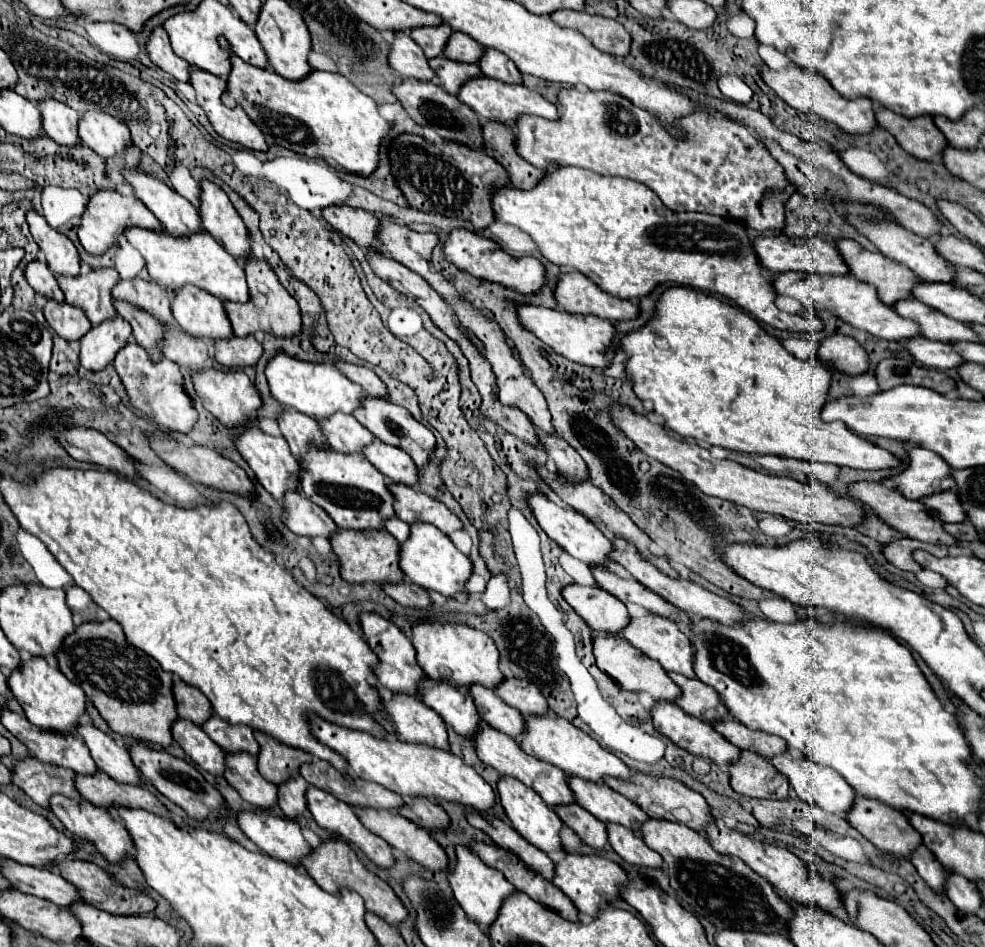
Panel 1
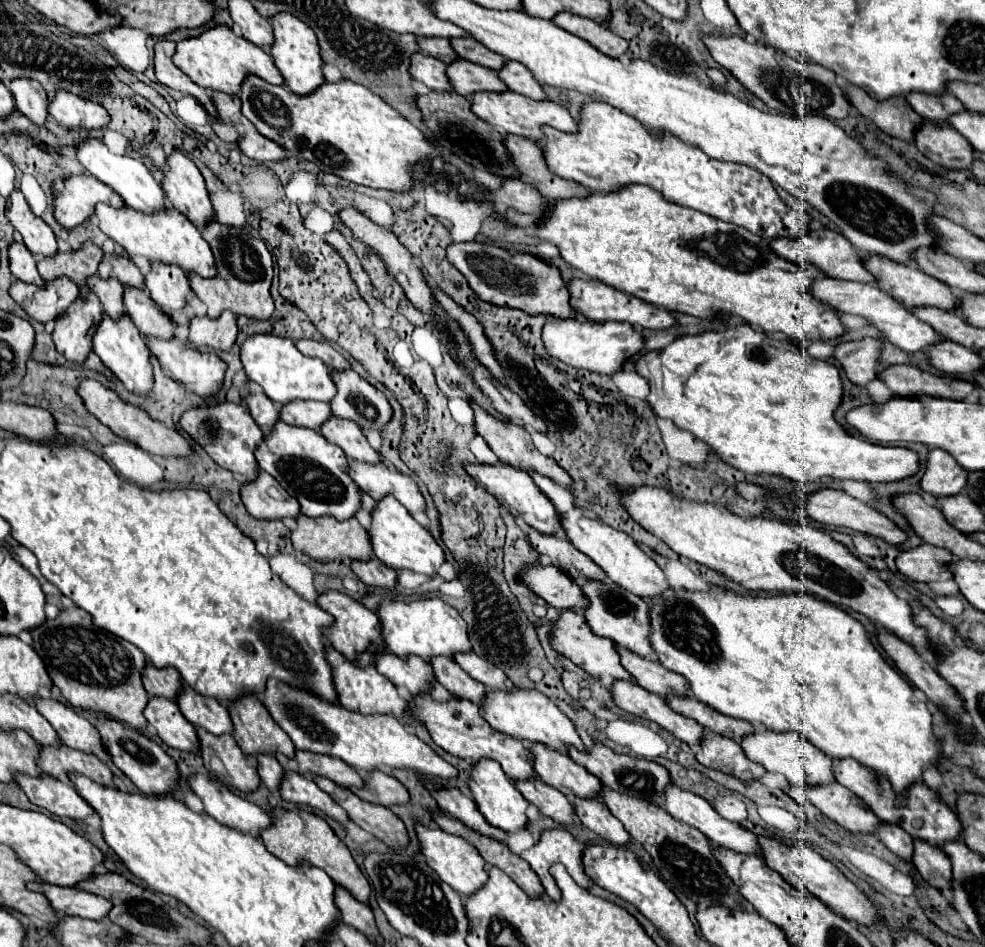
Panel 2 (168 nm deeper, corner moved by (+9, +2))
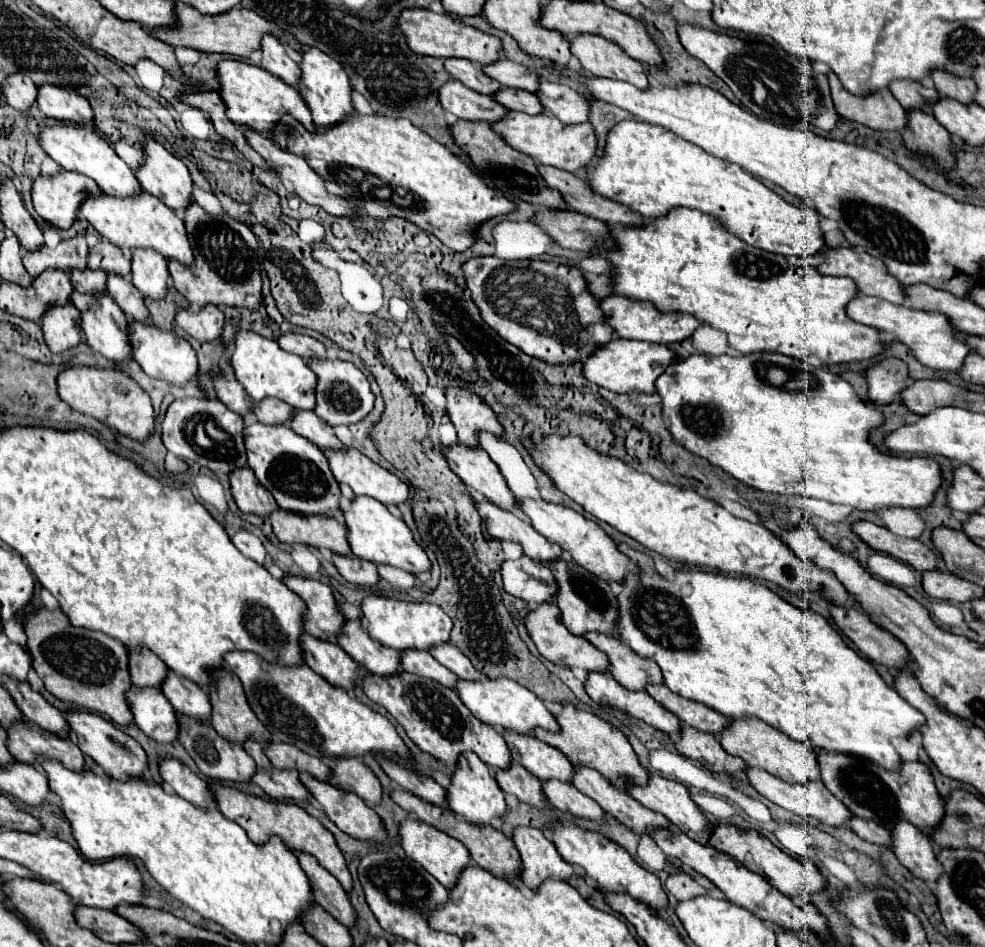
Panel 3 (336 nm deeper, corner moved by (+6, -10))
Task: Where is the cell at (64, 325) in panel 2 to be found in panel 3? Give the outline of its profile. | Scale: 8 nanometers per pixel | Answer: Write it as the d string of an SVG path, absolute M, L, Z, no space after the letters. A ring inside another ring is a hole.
M72 304L48 308L44 312L40 326L44 332L44 342L54 354L64 352L80 342L82 332L80 332L80 324L76 322L78 316L80 312L76 312Z

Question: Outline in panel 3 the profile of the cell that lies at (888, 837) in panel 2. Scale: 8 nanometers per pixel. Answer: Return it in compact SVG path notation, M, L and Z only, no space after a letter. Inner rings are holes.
M852 816L850 818L850 830L856 832L862 840L866 842L874 842L878 846L892 846L892 836L886 828L882 828L880 824L876 824L874 820L866 820L860 816Z

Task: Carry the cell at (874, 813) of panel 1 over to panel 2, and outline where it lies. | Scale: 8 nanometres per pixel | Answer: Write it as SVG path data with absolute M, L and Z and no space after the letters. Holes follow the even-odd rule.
M833 782L825 786L805 786L805 788L785 788L787 794L791 794L799 804L811 802L815 808L821 810L829 820L837 822L851 834L875 834L875 830L881 826L881 820L875 816L871 808L865 806L863 800L857 800L853 792L849 792L845 786Z

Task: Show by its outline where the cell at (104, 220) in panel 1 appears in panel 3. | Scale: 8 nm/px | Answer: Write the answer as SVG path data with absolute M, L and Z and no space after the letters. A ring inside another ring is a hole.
M62 170L54 176L38 176L32 182L32 204L48 224L68 230L84 198L98 192L100 188L88 176Z

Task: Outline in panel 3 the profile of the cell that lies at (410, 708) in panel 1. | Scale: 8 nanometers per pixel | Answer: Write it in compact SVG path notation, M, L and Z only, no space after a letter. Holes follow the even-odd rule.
M306 632L300 636L300 648L304 664L308 664L314 672L324 676L332 686L352 690L354 684L360 684L362 678L356 674L356 662L332 642L316 640Z

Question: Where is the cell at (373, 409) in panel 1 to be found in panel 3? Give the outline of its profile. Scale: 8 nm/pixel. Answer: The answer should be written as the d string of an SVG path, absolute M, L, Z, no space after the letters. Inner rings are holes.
M310 358L308 368L316 374L316 406L314 412L330 426L360 422L374 406L374 394L366 376L352 364L340 358Z

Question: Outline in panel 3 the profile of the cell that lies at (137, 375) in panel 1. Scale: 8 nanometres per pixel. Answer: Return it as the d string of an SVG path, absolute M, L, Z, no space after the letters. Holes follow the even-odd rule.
M72 292L70 294L70 304L74 304L80 310L80 328L84 332L84 338L88 342L88 346L94 352L100 352L106 358L112 358L114 362L124 362L128 358L132 358L132 348L128 344L128 320L124 316L124 312L120 310L120 306L112 300L112 296L108 292Z

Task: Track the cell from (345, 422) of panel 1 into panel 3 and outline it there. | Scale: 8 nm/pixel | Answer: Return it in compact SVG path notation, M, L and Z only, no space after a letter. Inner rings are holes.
M264 398L258 404L252 404L252 414L258 418L262 424L288 424L292 416L292 406L284 404L282 400L276 398Z

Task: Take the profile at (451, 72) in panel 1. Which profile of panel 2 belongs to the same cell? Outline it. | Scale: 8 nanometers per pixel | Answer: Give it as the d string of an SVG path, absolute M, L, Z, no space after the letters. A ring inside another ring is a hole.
M461 58L447 64L447 78L449 78L453 92L461 96L471 96L473 92L481 92L481 90L491 90L491 92L507 90L501 84L501 80L497 80L495 70L477 66Z

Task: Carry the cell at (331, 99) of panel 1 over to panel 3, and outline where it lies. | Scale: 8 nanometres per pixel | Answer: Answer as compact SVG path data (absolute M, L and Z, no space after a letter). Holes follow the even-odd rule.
M356 114L348 124L340 124L340 128L312 134L302 124L296 124L292 116L282 116L272 142L302 156L324 180L336 182L360 200L386 206L392 216L410 220L454 252L468 250L486 220L516 210L510 198L490 188L468 164L406 118Z

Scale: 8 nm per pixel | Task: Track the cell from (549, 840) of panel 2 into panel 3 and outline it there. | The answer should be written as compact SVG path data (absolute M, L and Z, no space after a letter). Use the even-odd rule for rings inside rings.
M518 826L514 828L512 838L522 860L518 880L524 882L530 890L536 890L550 876L560 880L576 876L572 866L562 860L556 846L544 836L542 830Z

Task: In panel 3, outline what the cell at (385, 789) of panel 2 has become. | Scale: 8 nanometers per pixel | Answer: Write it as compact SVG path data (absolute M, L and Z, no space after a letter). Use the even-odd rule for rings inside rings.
M334 758L334 764L330 766L332 776L328 782L342 790L352 790L362 800L368 800L370 804L378 804L382 796L382 786L374 772L360 760L360 758Z

